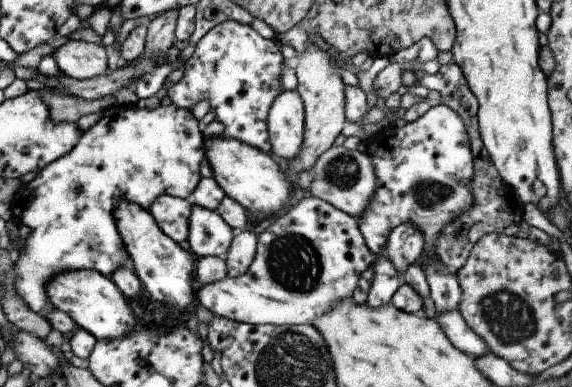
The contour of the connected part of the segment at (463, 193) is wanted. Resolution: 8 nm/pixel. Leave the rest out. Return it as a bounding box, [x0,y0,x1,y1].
[356,104,474,314]

